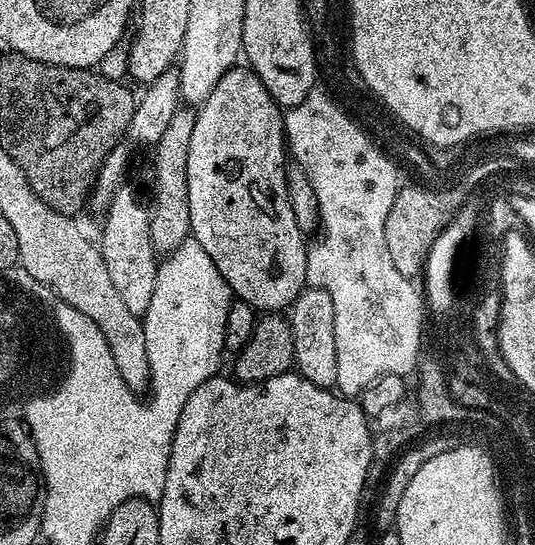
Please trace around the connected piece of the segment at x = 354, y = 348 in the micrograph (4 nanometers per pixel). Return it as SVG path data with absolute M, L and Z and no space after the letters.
M328 91L309 92L299 106L284 113L283 119L288 151L292 159L301 165L307 178L311 178L315 198L319 198L320 227L323 232L325 228L327 239L341 240L338 244L310 245L306 251L305 282L308 287L326 290L331 296L335 305L335 386L342 395L357 396L372 387L379 377L410 375L421 358L419 352L427 317L426 301L418 285L396 269L391 252L387 251L387 214L399 187L399 168L376 148L364 129L348 117Z

